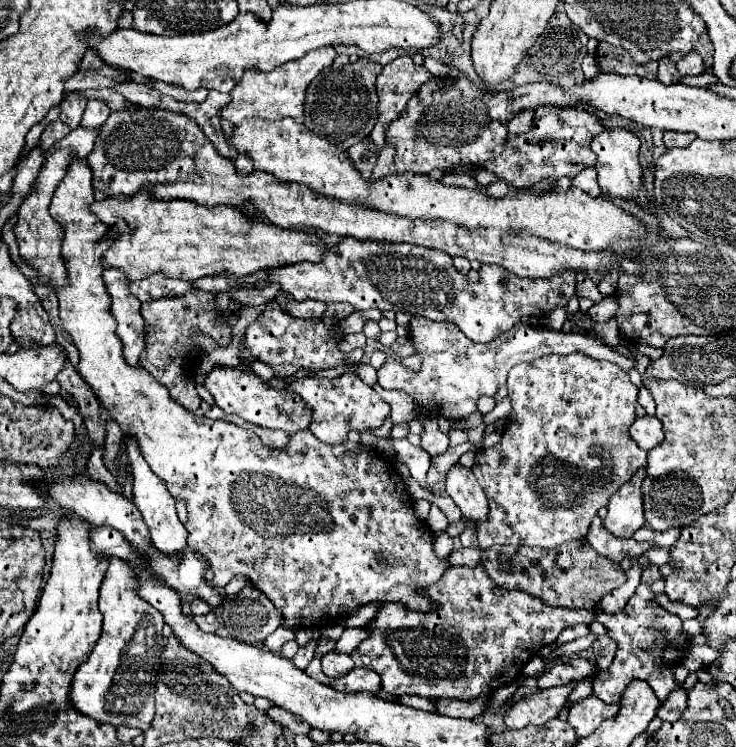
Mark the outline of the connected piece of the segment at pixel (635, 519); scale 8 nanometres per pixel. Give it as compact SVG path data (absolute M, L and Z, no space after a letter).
M639 468L629 482L625 482L609 500L603 526L621 538L631 538L633 532L645 526L641 482L645 480L645 468Z

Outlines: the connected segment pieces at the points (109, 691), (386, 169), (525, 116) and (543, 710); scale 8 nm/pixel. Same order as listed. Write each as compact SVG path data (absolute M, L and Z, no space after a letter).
M117 556L107 558L109 568L99 590L99 610L103 614L103 632L89 658L77 668L71 686L71 704L95 718L113 726L149 728L155 706L155 676L165 650L163 626L165 620L149 602L137 594L137 574L131 562Z
M385 144L381 154L379 154L379 160L377 160L377 166L373 168L373 180L375 178L383 178L383 176L389 176L395 172L395 164L393 164L393 158L395 158L395 148L393 144Z
M525 110L521 114L517 114L511 122L509 122L509 132L511 134L523 134L531 130L531 122L533 122L533 112Z
M565 684L565 688L549 688L537 690L519 702L513 702L511 708L505 712L505 724L511 730L519 730L527 724L541 726L553 718L567 706L569 694L573 692L575 684Z

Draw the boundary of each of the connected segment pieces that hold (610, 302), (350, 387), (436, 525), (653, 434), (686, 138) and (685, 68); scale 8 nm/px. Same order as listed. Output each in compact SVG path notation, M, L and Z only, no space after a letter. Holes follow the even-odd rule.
M605 296L599 304L593 304L589 308L589 316L595 320L595 322L607 322L611 320L619 310L619 302L617 302L617 296Z
M345 372L335 380L319 380L319 378L299 378L289 384L293 392L297 392L313 410L310 431L325 444L341 444L347 440L349 430L363 432L367 428L377 428L389 416L391 406L379 398L379 394L365 384L357 374Z
M431 504L431 512L429 512L426 520L428 527L433 531L442 531L447 528L449 522L443 512L439 512L439 508L435 504ZM441 520L441 522L439 522Z
M639 416L629 428L631 438L639 444L641 450L651 450L657 442L663 440L663 426L655 416Z
M665 132L663 142L667 148L675 148L675 146L689 146L697 136L693 134L681 134L681 132Z
M689 52L677 62L677 70L681 72L681 76L699 76L707 72L707 66L699 52Z

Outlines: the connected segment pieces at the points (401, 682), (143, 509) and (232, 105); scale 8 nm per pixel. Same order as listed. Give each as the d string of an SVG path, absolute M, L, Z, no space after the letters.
M477 564L475 568L467 568L467 566L451 566L445 570L445 574L441 576L441 580L437 584L431 584L427 588L421 588L421 594L425 598L429 598L431 602L435 602L435 608L429 610L429 612L417 612L417 610L411 610L407 608L405 604L383 604L381 610L377 612L377 618L369 624L373 628L373 634L363 640L353 652L351 652L351 658L355 662L355 666L363 666L363 668L373 668L379 676L381 676L381 686L385 692L389 694L417 694L417 696L423 696L423 698L455 698L455 700L475 700L477 696L491 696L497 688L505 686L505 684L511 684L511 682L517 682L523 674L523 668L525 664L537 656L541 652L541 648L549 646L551 642L557 640L557 636L571 624L577 624L577 622L583 622L583 624L589 624L593 622L593 612L591 610L573 610L573 608L553 608L549 604L545 604L543 600L537 600L535 596L529 596L527 592L517 592L517 590L499 590L497 586L493 586L489 574L485 572L485 568L481 568L481 564Z
M127 436L125 446L127 446L127 460L131 464L131 474L133 474L133 504L143 514L143 520L151 532L151 544L165 554L173 554L177 550L187 548L187 530L177 518L175 498L169 496L165 482L149 468L149 464L145 464L145 458L141 456L141 450L137 448L137 442L133 440L133 436Z
M319 48L313 50L309 54L305 54L303 58L285 62L281 66L277 66L271 72L259 72L259 70L249 70L245 72L245 76L241 78L241 84L235 86L235 90L231 92L231 102L221 108L219 118L221 120L229 120L233 124L241 124L243 120L281 120L281 118L293 118L297 123L303 123L303 100L305 100L305 90L307 84L327 66L331 66L335 58L335 50L333 48Z

